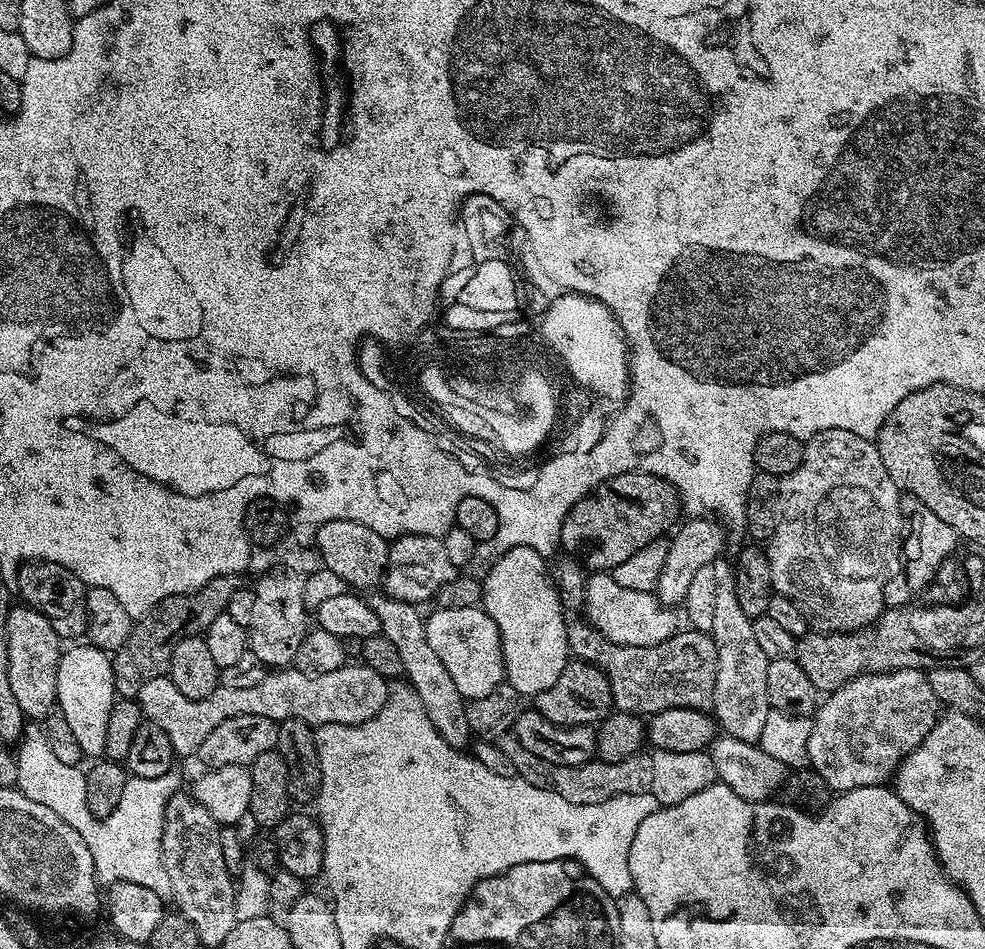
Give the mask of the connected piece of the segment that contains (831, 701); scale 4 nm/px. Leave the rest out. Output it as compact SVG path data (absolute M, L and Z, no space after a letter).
M899 668L893 672L865 672L863 676L854 678L850 682L846 682L846 686L842 686L838 690L827 693L823 697L822 703L817 707L814 713L814 719L811 721L812 729L810 730L810 738L808 739L808 764L812 771L824 779L829 789L833 793L839 794L849 792L855 788L865 788L866 786L887 785L889 781L896 775L896 769L900 767L900 763L915 750L923 740L930 734L930 730L936 724L942 715L942 705L938 697L934 694L934 690L930 688L930 682L927 675L919 668Z

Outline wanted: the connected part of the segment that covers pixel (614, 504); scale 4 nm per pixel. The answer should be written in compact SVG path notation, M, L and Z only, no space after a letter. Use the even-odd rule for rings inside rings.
M645 472L618 474L599 484L566 514L566 518L560 523L560 548L579 560L585 569L608 572L614 566L618 566L618 562L626 562L630 554L642 550L646 542L654 542L671 533L677 527L681 516L680 495L670 482Z

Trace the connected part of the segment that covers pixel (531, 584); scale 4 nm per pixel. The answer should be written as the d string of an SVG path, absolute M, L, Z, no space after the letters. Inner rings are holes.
M514 546L510 550L506 550L506 554L495 557L491 568L482 576L482 607L485 612L490 614L490 618L494 618L494 626L498 626L498 634L502 642L502 654L504 655L504 678L506 683L514 686L514 690L518 690L518 694L522 698L534 698L538 694L542 694L542 690L550 690L550 686L554 686L554 682L558 682L562 670L568 664L570 653L568 651L569 621L564 620L566 609L560 599L560 589L557 588L553 573L550 571L549 561L540 556L538 550L530 550L530 546Z

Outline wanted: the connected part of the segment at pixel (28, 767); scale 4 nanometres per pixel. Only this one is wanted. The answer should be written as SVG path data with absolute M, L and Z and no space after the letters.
M30 722L25 725L17 747L19 748L18 750L16 749L18 770L16 786L28 798L33 799L34 802L41 803L42 806L49 807L68 826L72 826L78 831L83 841L86 842L91 857L94 858L97 881L106 886L116 881L135 882L140 886L145 886L148 890L152 890L154 894L165 900L165 902L169 901L172 897L173 887L170 886L170 878L167 877L166 868L162 866L162 822L165 821L167 802L181 789L179 771L173 768L157 778L129 777L117 808L108 816L98 818L90 812L88 802L86 802L85 771L75 764L61 762L55 757L54 750L50 749L43 727L39 723Z

